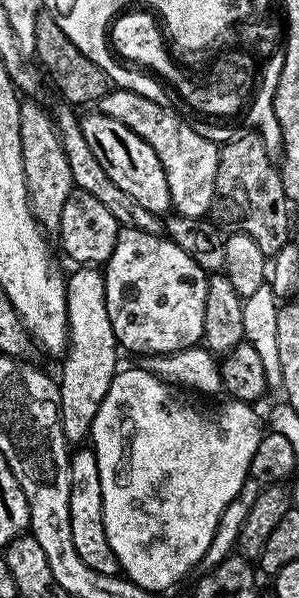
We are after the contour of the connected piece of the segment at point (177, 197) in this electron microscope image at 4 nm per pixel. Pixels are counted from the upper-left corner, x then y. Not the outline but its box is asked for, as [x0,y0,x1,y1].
[99,88,219,218]

